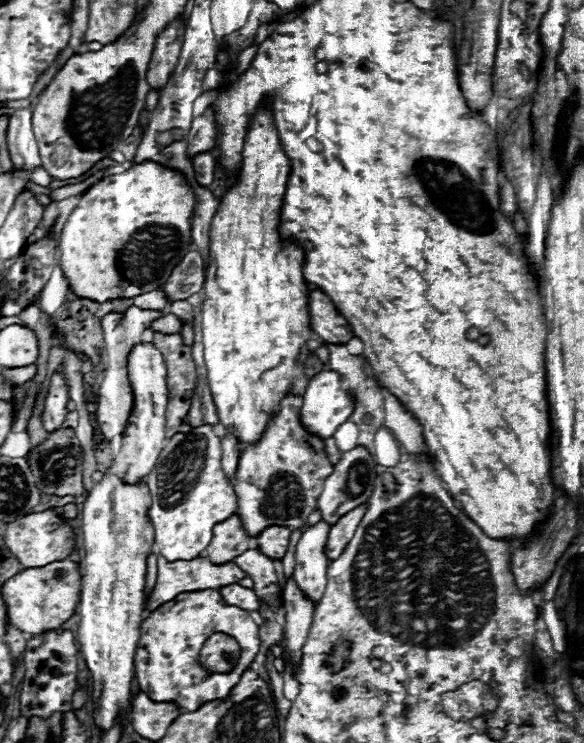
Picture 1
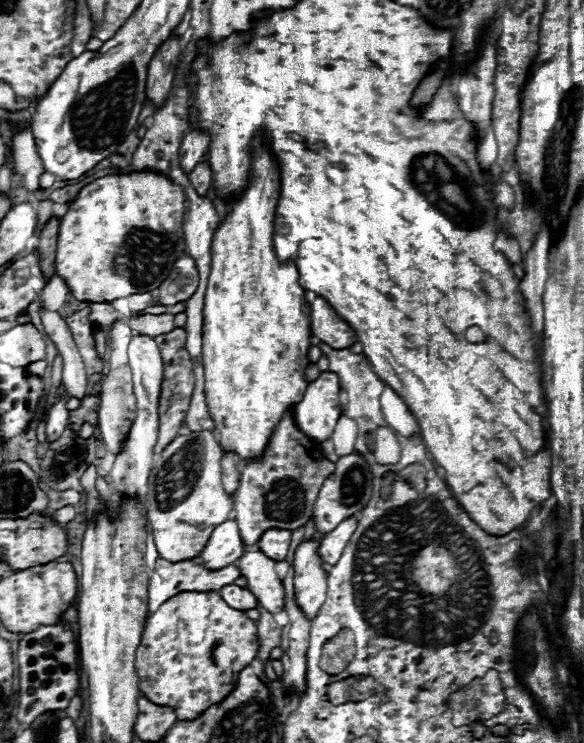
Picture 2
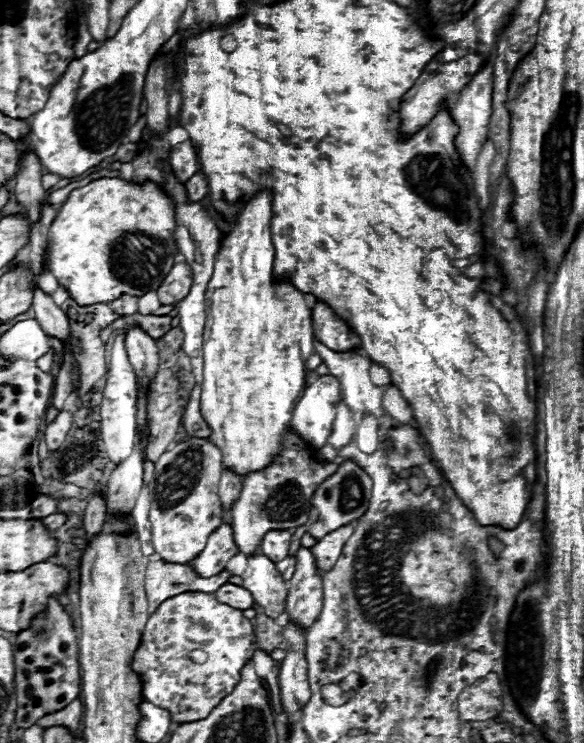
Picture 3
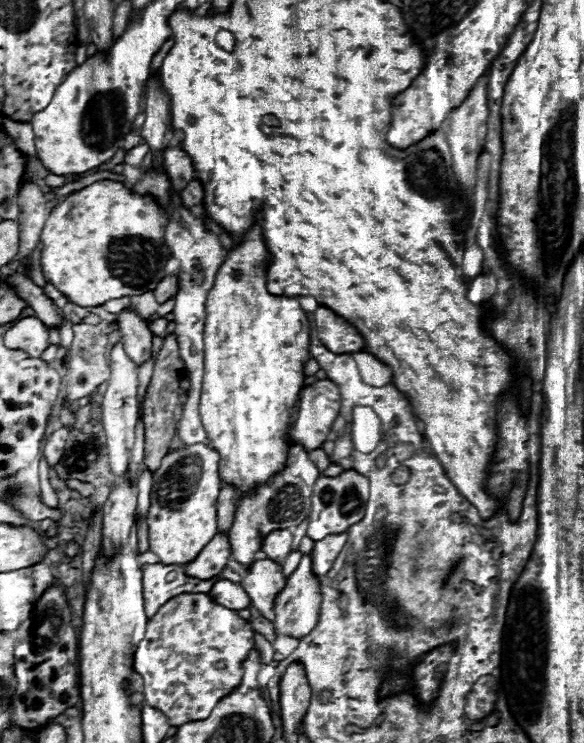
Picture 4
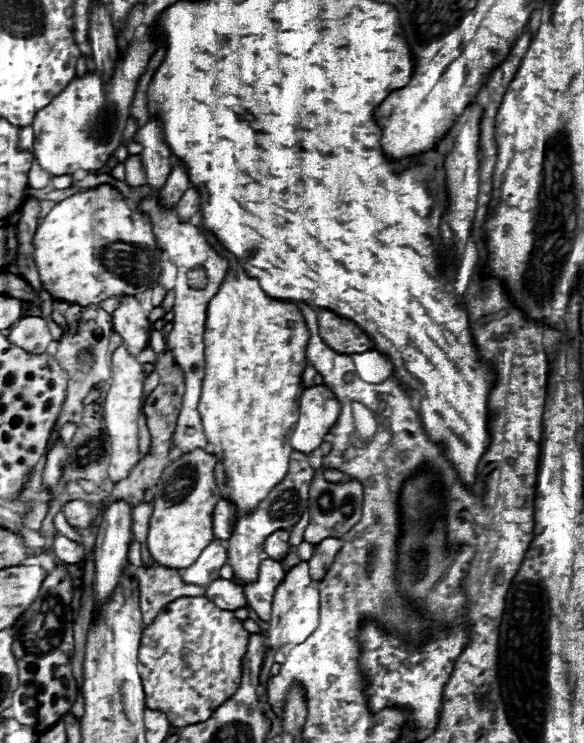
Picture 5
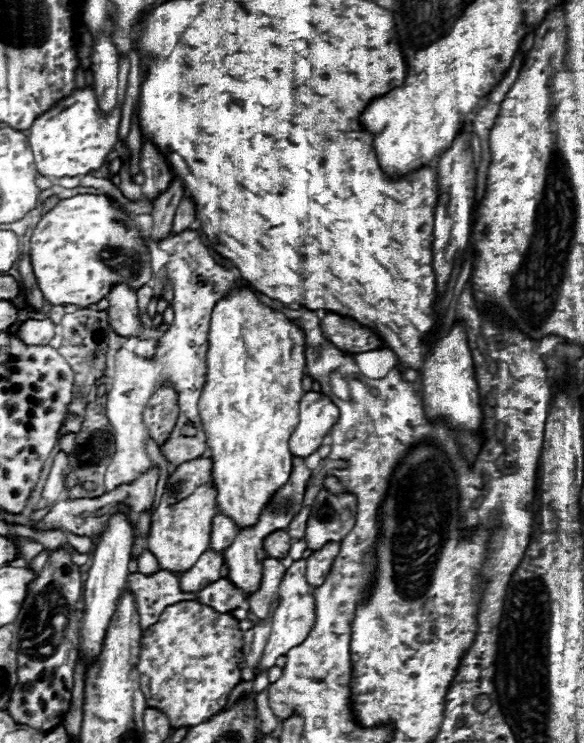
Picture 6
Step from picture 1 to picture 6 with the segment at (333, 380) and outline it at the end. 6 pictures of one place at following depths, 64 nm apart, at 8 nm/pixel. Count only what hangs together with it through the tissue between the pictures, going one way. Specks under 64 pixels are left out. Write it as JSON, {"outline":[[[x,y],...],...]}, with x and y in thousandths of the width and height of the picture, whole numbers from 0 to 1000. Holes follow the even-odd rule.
{"outline":[[[524,528],[514,538],[510,573],[497,587],[497,608],[510,616],[527,616],[551,600],[551,590],[579,565],[579,549],[545,528]]]}

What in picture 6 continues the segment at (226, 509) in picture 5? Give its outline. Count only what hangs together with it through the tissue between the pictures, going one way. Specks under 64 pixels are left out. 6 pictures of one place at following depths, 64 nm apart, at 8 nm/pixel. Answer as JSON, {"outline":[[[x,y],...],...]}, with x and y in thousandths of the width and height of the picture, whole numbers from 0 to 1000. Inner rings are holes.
{"outline":[[[370,689],[366,700],[363,700],[363,721],[360,721],[360,740],[370,743],[387,743],[387,738],[401,729],[404,724],[404,708],[394,697],[380,694],[377,689]]]}

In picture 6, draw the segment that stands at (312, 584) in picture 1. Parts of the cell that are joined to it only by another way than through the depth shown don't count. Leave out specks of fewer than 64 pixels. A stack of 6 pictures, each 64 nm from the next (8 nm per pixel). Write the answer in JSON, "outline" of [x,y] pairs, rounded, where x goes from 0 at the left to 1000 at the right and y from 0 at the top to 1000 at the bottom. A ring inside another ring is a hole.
{"outline":[[[503,754],[500,762],[490,767],[479,789],[476,789],[476,818],[469,824],[469,837],[466,837],[466,851],[459,856],[452,880],[438,896],[442,907],[459,904],[466,896],[473,896],[473,886],[486,883],[500,869],[510,869],[521,864],[521,859],[531,853],[538,845],[541,834],[541,821],[538,821],[538,805],[534,805],[534,789],[524,783],[524,754]]]}

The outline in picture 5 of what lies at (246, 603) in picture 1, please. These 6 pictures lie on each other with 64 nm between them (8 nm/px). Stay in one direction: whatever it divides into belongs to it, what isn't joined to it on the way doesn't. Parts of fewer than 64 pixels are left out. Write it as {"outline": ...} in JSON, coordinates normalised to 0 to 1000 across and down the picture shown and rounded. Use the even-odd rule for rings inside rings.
{"outline":[[[384,778],[356,786],[356,794],[349,797],[349,802],[366,816],[377,816],[377,821],[408,821],[408,818],[421,816],[418,791],[397,781],[384,781]]]}

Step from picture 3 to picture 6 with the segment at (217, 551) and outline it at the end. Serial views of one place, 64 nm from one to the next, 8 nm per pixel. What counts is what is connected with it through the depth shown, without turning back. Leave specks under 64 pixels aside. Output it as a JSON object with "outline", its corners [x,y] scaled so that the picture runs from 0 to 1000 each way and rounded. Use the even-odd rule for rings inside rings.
{"outline":[[[353,740],[325,767],[308,773],[308,791],[339,799],[349,789],[370,783],[370,778],[380,778],[377,775],[380,759],[384,759],[380,746]]]}

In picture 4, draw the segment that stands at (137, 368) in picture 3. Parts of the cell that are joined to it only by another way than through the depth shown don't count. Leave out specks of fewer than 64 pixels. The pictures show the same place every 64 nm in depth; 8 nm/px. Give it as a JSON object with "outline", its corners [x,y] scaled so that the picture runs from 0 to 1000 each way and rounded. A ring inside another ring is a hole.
{"outline":[[[233,415],[209,417],[199,425],[202,444],[209,450],[209,466],[216,476],[233,487],[243,490],[260,479],[260,447],[243,425],[233,423]]]}

